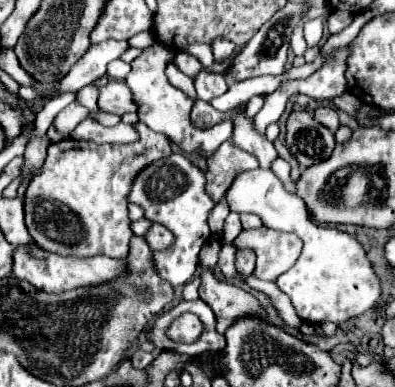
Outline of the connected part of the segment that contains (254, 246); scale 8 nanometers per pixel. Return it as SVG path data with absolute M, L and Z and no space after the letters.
M263 226L257 230L241 230L241 234L235 238L235 246L255 250L257 278L275 280L295 264L303 242L299 242L295 234L277 232Z

